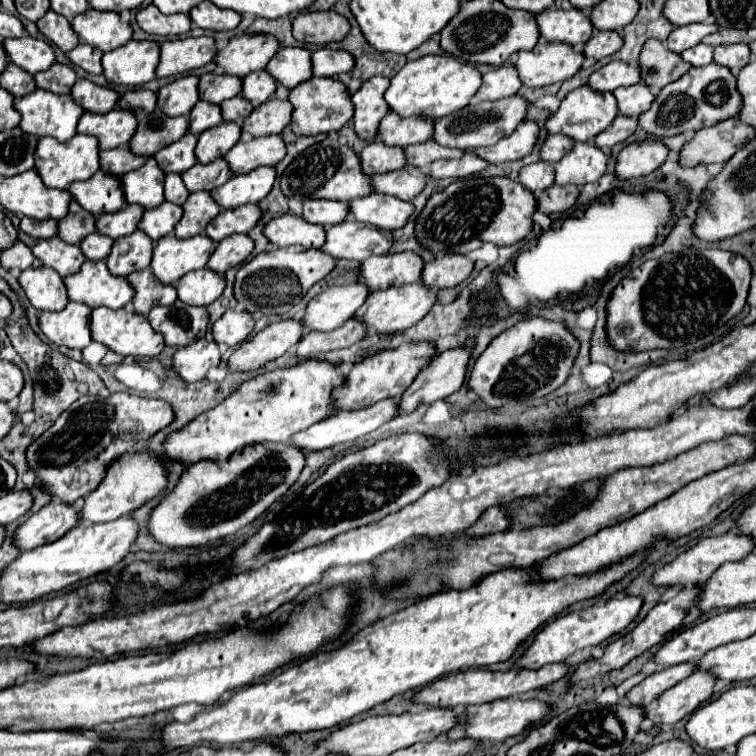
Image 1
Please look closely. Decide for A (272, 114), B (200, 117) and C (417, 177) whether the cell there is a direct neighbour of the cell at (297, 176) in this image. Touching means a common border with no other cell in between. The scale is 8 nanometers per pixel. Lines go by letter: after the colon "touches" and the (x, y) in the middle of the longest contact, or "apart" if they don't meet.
A: apart
B: apart
C: touches (370, 185)

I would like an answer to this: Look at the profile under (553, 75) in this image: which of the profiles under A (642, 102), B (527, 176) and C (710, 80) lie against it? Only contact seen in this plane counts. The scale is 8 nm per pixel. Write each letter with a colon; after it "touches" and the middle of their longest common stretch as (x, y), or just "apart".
A: apart
B: apart
C: apart

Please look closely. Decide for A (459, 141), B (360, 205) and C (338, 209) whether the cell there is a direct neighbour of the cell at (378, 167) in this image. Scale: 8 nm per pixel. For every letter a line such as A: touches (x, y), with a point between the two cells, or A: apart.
A: apart
B: apart
C: apart

